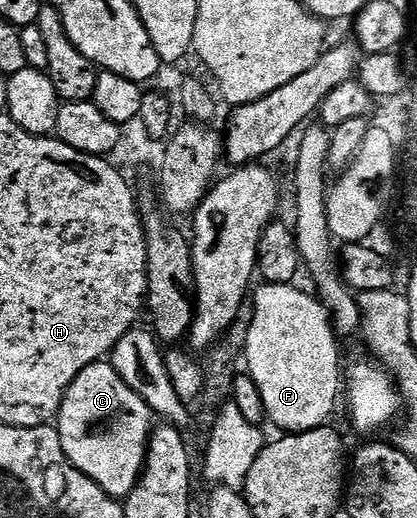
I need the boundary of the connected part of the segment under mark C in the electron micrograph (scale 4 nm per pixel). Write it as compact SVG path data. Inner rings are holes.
M109 361L93 362L88 368L84 368L72 380L67 388L66 395L62 398L62 406L56 415L58 435L64 444L64 452L68 460L81 474L87 474L106 494L122 500L132 492L137 484L138 477L142 475L142 467L146 465L146 445L150 443L150 431L152 429L152 411L150 405L120 376L115 372Z

